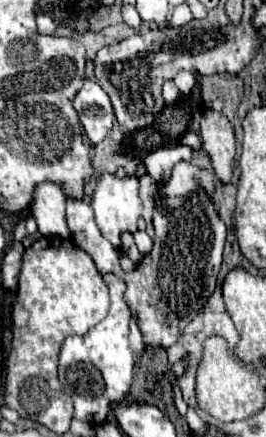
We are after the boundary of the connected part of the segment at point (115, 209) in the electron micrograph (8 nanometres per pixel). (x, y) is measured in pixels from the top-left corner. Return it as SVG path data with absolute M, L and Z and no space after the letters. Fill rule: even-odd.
M103 173L97 179L97 187L91 197L91 207L95 211L95 221L105 239L111 241L113 247L121 249L121 233L133 233L137 229L137 219L141 217L141 201L137 197L139 181L137 177L117 177L111 173Z

